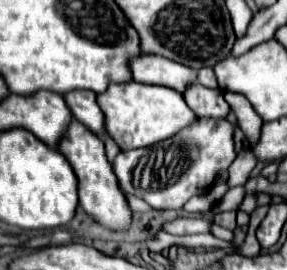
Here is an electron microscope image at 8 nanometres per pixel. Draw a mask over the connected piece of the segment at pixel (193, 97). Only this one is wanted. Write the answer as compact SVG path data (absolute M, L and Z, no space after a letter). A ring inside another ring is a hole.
M193 84L185 90L185 102L199 118L227 118L231 106L225 102L221 90L211 90L201 84Z

